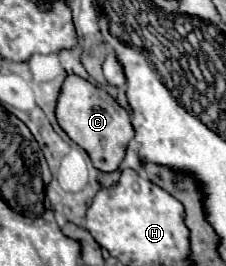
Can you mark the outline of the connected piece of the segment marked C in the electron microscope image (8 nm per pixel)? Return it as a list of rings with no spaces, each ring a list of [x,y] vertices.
[[[71,74],[65,78],[59,100],[57,100],[55,116],[59,126],[67,132],[67,136],[73,142],[77,142],[89,154],[95,168],[103,172],[117,170],[117,166],[121,164],[125,156],[125,148],[129,140],[135,136],[129,112],[121,108],[117,100],[111,98],[103,88],[91,84],[89,80],[77,74]]]

